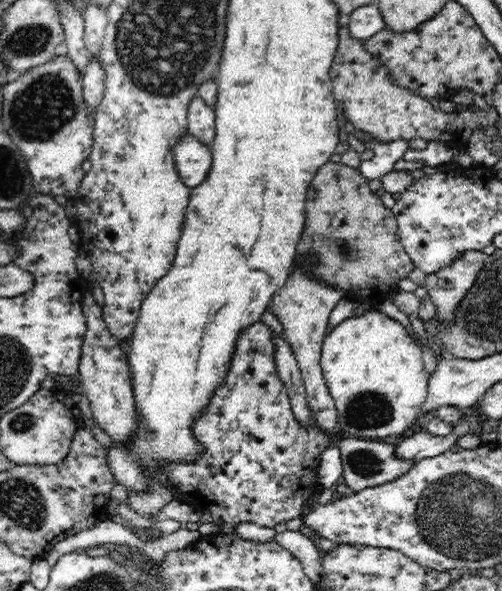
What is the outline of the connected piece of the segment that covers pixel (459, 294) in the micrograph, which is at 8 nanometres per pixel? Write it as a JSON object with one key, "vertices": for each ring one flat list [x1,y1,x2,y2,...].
{"vertices":[[470,249,446,268,427,275,426,289,436,307,435,318,445,322,454,318,454,310,472,289,486,259,481,250]]}

